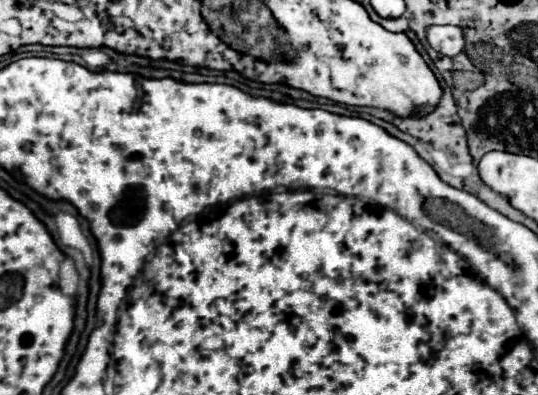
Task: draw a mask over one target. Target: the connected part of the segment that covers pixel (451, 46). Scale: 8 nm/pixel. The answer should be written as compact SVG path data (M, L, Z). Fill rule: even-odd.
M429 26L427 40L433 50L455 58L465 48L465 34L459 26Z

